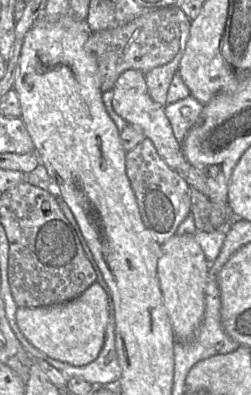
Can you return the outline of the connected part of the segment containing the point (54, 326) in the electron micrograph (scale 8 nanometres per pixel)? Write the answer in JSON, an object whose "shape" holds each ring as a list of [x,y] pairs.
{"shape":[[[97,282],[69,301],[34,308],[18,307],[16,311],[17,325],[31,344],[49,357],[74,366],[84,366],[97,358],[108,320],[107,293]]]}

